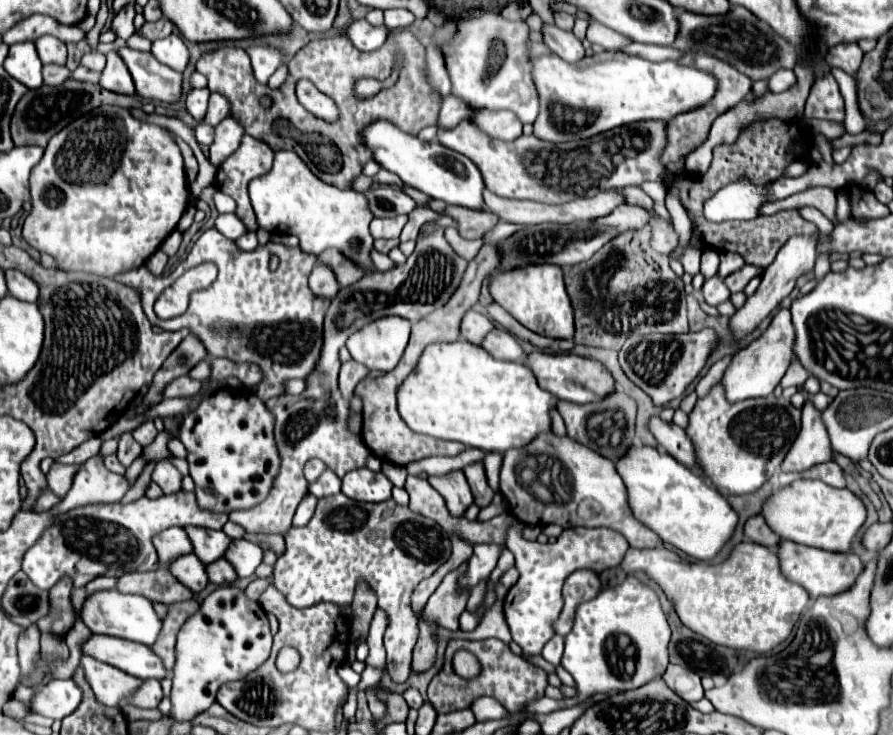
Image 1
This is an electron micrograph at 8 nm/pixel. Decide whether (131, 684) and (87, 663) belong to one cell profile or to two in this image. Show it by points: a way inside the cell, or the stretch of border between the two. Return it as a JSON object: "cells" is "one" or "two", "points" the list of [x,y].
{"cells":"one","points":[[89,669]]}

